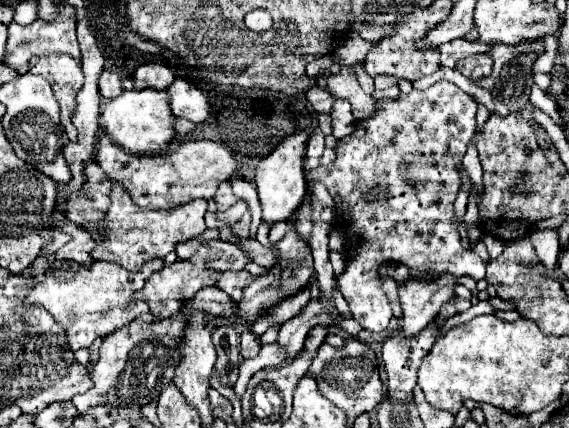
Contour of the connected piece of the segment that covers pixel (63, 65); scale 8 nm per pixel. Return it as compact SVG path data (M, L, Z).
M48 54L48 56L34 56L30 60L30 72L44 76L54 96L60 104L60 118L66 128L70 142L76 142L76 128L72 124L72 114L76 110L76 92L84 84L84 74L80 64L68 54Z

